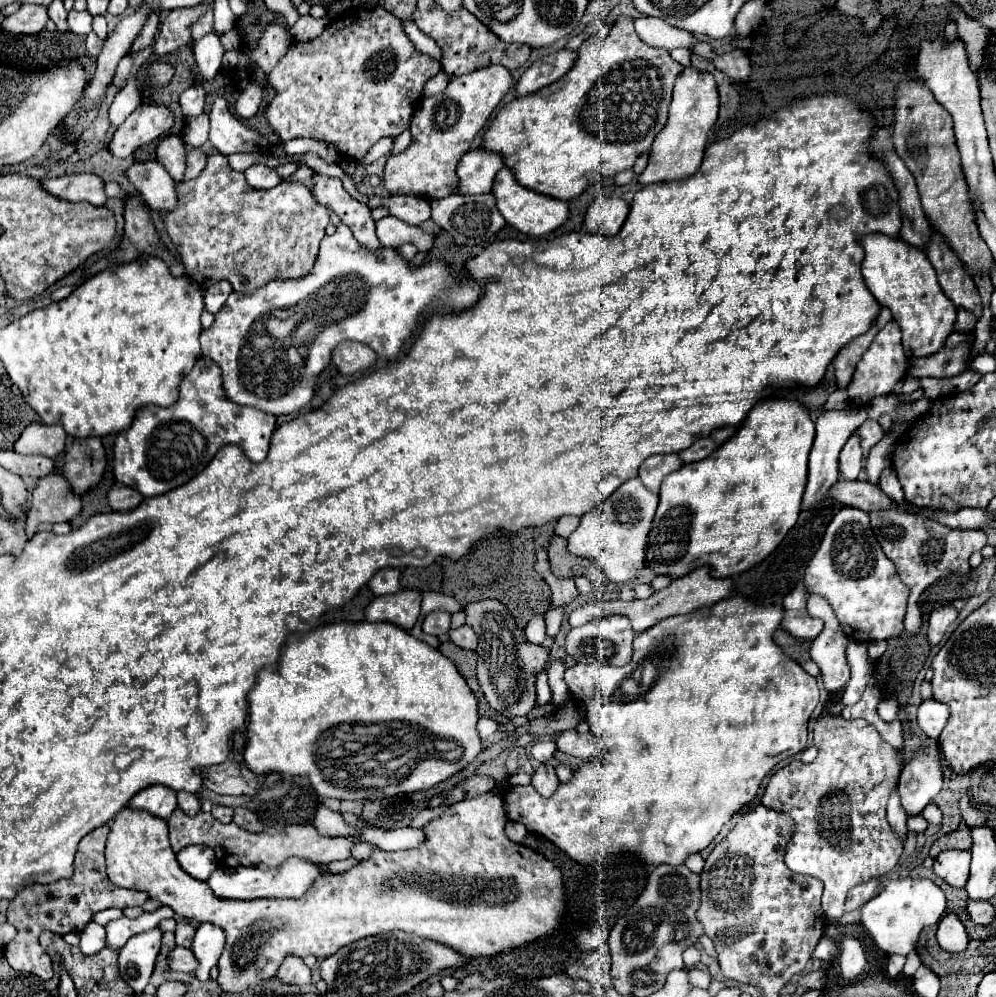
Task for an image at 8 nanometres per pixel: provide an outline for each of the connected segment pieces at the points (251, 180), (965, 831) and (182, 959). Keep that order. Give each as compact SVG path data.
M251 165L245 171L247 183L255 189L271 189L281 183L281 177L275 173L275 169L269 169L265 165Z
M961 821L953 833L947 833L935 841L939 851L945 849L971 849L971 829Z
M175 947L171 951L171 957L169 957L169 967L173 971L183 971L183 973L193 973L197 969L199 961L195 959L193 951L191 949L183 949L183 947Z

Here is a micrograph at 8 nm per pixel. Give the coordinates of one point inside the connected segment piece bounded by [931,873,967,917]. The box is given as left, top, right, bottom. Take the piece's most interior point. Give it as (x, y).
(956, 897)

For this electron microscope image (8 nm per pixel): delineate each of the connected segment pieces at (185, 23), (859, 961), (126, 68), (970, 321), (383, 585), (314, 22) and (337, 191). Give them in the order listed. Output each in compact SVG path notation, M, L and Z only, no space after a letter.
M201 1L195 7L179 7L175 11L169 11L169 15L165 17L159 37L153 43L153 53L157 57L163 57L175 49L179 49L181 45L191 45L193 37L191 37L191 23L195 23L195 19L199 19L199 15L203 15L203 11L209 9L207 1Z
M850 934L842 935L838 943L840 953L837 961L841 967L841 975L845 981L853 981L868 968L868 961L863 954L863 945L858 938Z
M125 55L125 57L119 61L117 73L115 73L115 77L113 77L113 85L115 85L115 87L121 87L121 85L129 79L131 67L133 67L133 59L131 59L131 55Z
M959 309L959 317L957 317L957 331L973 331L973 327L975 327L975 323L977 323L977 319L975 319L975 315L973 313L969 313L969 311L965 311L965 309Z
M381 569L373 575L369 587L375 595L393 595L395 591L399 591L399 577L399 569Z
M305 15L305 17L299 17L299 21L291 27L291 35L295 41L313 41L315 37L319 37L325 27L331 23L331 19L313 19L311 15Z
M315 173L313 181L315 181L315 187L313 187L315 199L321 205L333 209L341 217L341 221L353 231L355 239L363 247L367 247L367 249L383 247L381 241L375 235L375 223L373 223L373 217L371 217L371 209L363 201L353 199L343 189L341 179L323 177L323 175Z

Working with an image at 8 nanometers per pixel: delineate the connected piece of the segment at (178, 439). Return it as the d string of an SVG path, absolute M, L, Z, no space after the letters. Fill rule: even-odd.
M199 357L193 371L181 381L179 399L171 407L143 407L137 411L129 431L121 431L115 439L113 447L113 475L118 483L137 489L145 497L155 497L167 493L175 487L185 485L197 473L205 469L205 465L215 457L215 453L233 443L239 445L251 461L263 461L269 451L269 441L275 431L275 415L265 415L255 407L239 407L223 395L221 371L213 359Z

